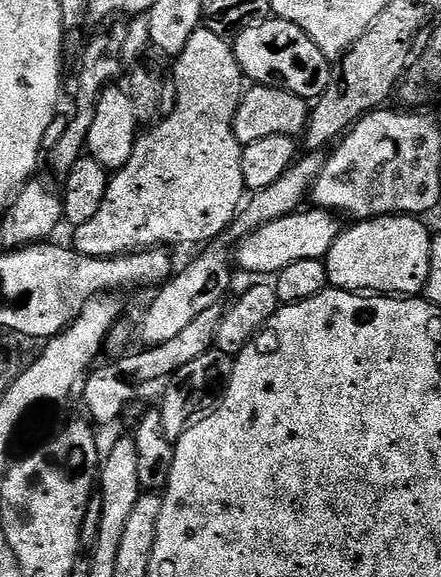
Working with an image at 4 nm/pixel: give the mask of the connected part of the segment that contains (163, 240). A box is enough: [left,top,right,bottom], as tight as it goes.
[71,26,247,258]

